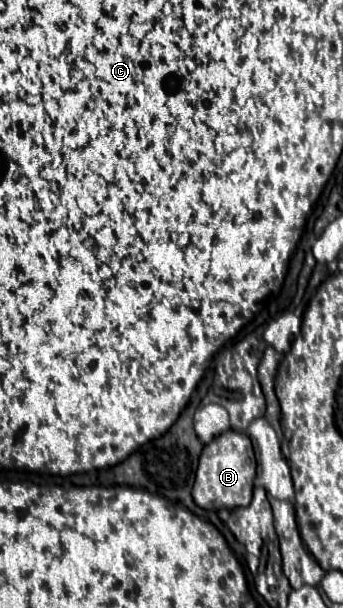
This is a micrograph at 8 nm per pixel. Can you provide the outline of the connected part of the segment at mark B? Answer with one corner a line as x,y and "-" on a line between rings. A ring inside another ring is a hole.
228,430
204,446
196,470
192,498
204,510
222,510
222,508
232,510
248,506
252,500
254,476
256,476
256,460
250,438
244,432

